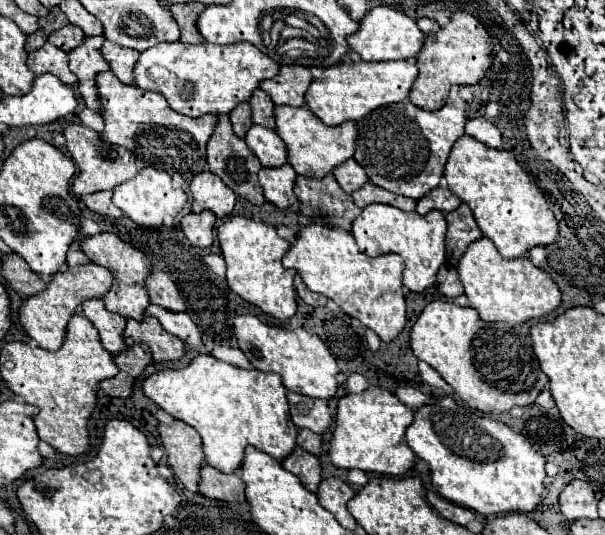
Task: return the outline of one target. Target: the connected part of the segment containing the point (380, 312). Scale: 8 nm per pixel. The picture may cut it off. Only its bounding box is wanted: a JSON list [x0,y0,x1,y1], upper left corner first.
[283,224,407,344]

